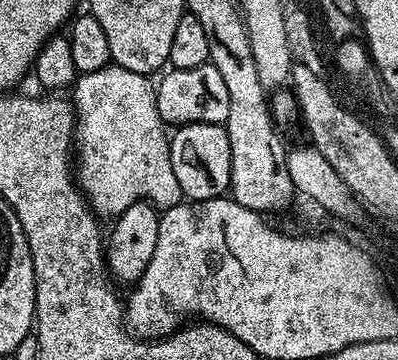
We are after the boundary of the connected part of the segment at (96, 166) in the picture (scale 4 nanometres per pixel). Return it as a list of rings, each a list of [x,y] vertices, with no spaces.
[[[110,64],[99,68],[99,72],[80,75],[72,87],[71,101],[75,111],[75,181],[81,193],[85,195],[85,201],[88,202],[94,214],[100,216],[102,219],[109,218],[108,220],[113,220],[116,219],[117,215],[127,212],[127,208],[131,208],[131,204],[142,200],[152,202],[158,211],[161,212],[180,204],[183,200],[183,195],[179,188],[179,180],[175,180],[175,168],[171,168],[171,156],[169,155],[170,135],[167,133],[166,123],[162,122],[159,116],[157,87],[150,75],[140,74],[139,72],[127,72],[127,68]]]

